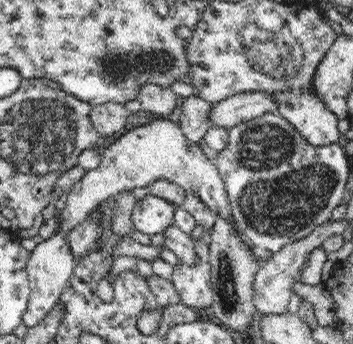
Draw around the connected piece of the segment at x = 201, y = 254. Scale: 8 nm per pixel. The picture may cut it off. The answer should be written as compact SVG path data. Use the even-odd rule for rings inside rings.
M202 239L195 240L194 252L197 254L197 265L190 267L179 262L173 269L171 282L182 304L202 311L213 303L209 246Z

